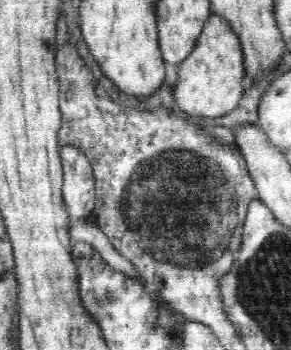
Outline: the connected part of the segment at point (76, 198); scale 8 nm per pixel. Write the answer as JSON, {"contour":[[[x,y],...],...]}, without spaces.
{"contour":[[[70,145],[60,146],[59,154],[63,169],[63,199],[67,205],[70,223],[73,224],[80,218],[88,219],[95,208],[95,177],[90,160],[77,148],[71,147]]]}

